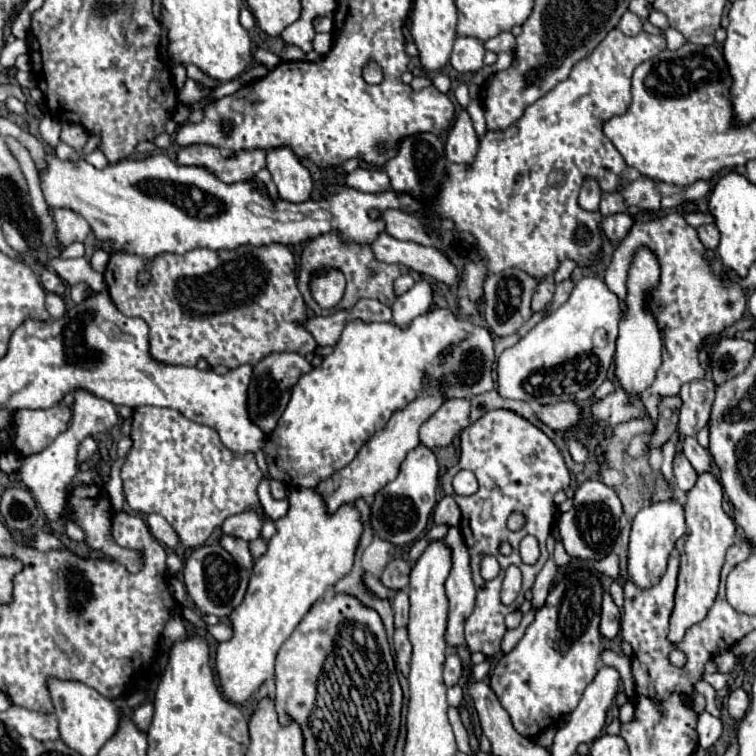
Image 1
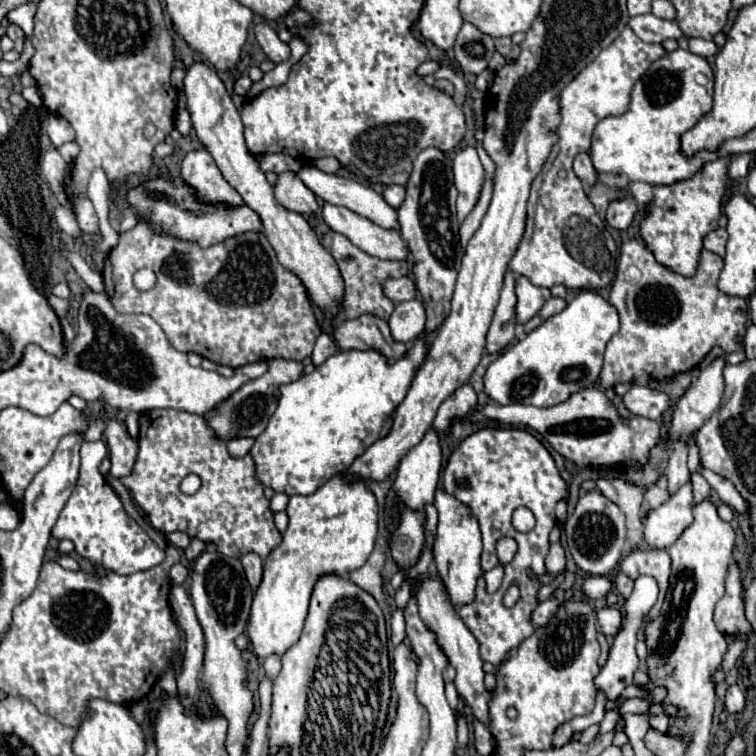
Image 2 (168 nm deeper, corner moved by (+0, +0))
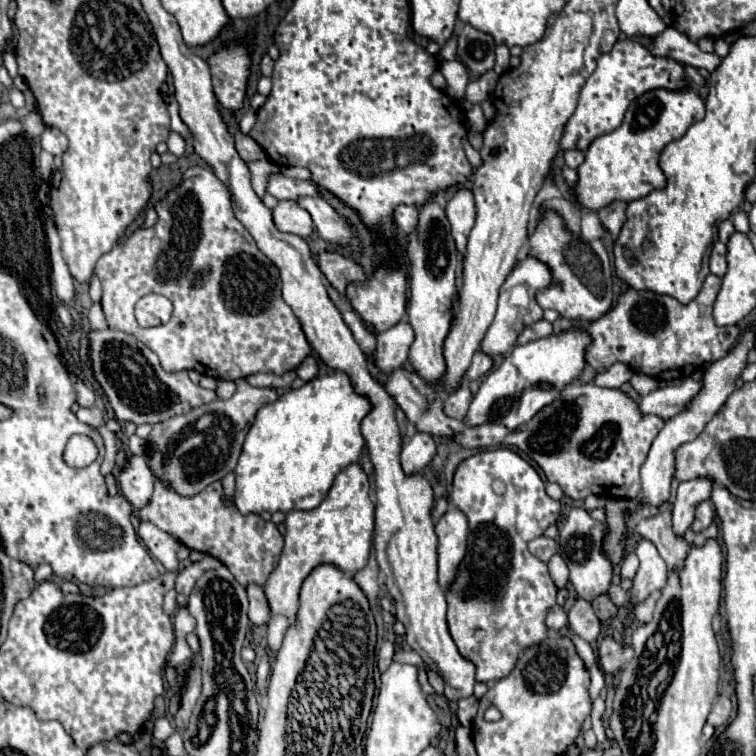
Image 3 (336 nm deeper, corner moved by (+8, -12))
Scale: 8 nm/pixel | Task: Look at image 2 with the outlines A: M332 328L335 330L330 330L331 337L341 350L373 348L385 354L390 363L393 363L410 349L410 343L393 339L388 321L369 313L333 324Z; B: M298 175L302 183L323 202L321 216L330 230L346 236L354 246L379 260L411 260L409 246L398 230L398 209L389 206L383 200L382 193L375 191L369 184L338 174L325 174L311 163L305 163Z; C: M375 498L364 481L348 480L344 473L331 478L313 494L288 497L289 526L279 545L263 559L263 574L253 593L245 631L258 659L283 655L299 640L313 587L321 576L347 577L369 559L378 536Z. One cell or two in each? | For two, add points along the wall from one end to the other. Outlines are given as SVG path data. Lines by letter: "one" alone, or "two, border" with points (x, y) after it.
A: one
B: two, border (323, 203), (328, 202), (334, 205), (342, 205), (386, 229), (397, 229)
C: one

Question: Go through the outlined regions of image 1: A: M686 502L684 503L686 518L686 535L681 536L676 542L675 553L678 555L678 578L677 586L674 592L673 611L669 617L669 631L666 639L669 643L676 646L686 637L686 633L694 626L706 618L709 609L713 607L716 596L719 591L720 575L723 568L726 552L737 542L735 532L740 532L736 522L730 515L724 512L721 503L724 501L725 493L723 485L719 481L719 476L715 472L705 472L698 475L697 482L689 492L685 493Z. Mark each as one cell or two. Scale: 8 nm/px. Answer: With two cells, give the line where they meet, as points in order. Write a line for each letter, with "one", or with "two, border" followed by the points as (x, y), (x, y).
A: one

